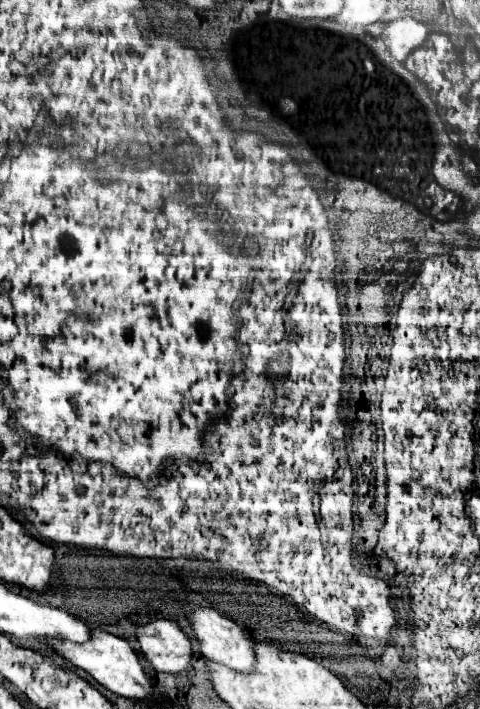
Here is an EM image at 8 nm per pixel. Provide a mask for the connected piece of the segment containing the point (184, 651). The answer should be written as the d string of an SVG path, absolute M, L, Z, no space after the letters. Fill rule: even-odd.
M154 620L136 630L140 652L156 672L182 672L190 666L192 644L174 620Z

